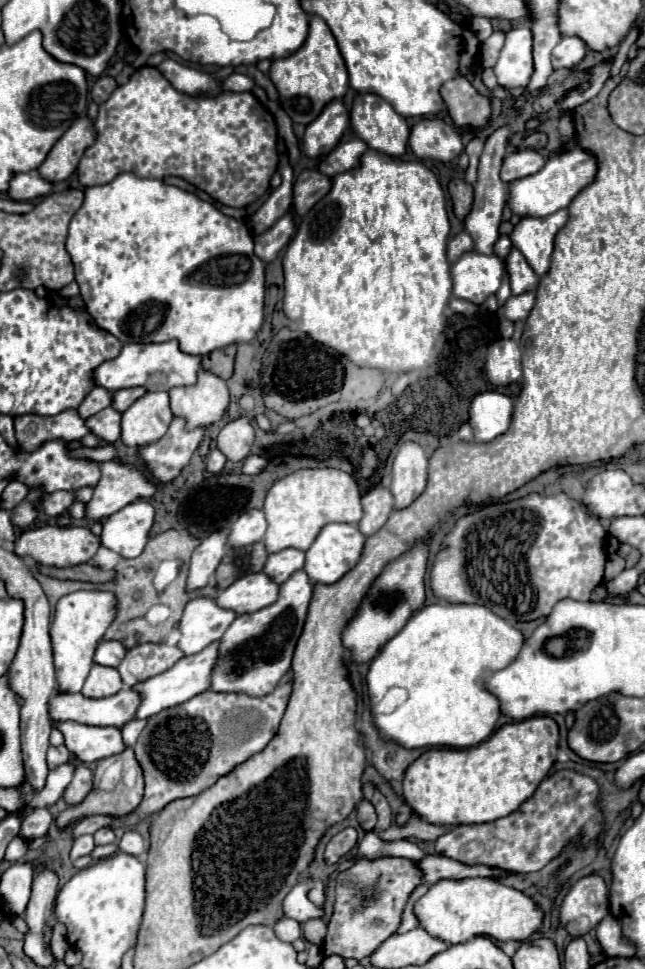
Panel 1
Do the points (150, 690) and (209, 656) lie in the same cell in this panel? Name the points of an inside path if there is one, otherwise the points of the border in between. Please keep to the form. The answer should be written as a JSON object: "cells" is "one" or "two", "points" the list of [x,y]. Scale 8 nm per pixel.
{"cells":"one","points":[[186,672],[205,666]]}

